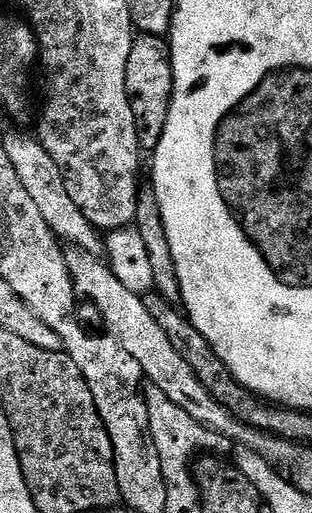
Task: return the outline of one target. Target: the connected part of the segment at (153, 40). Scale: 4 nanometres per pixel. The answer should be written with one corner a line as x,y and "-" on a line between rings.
140,34
133,37
130,60
126,60
126,92
130,100
130,108
134,108
141,151
154,152
158,148
170,112
173,88
171,45
158,34

